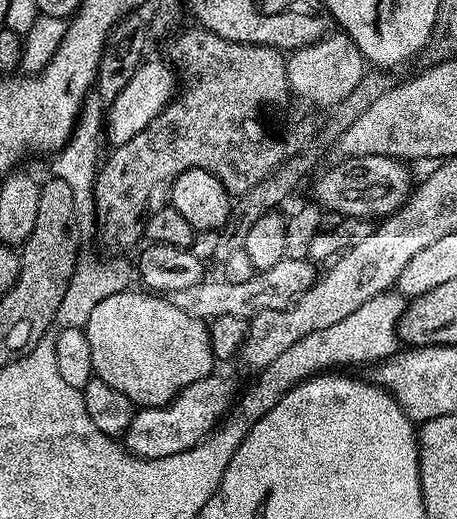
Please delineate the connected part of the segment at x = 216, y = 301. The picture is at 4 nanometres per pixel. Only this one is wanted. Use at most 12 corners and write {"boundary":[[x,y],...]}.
{"boundary":[[285,258],[246,282],[205,278],[171,293],[205,322],[290,307],[318,279],[307,258]]}

